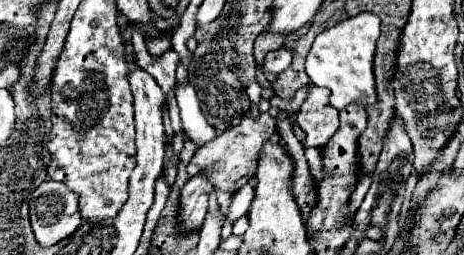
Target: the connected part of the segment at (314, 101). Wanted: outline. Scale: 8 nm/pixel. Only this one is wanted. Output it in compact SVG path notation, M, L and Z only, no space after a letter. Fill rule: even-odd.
M311 85L309 97L297 113L297 125L305 131L305 145L323 147L339 129L339 111L329 103L329 89Z

